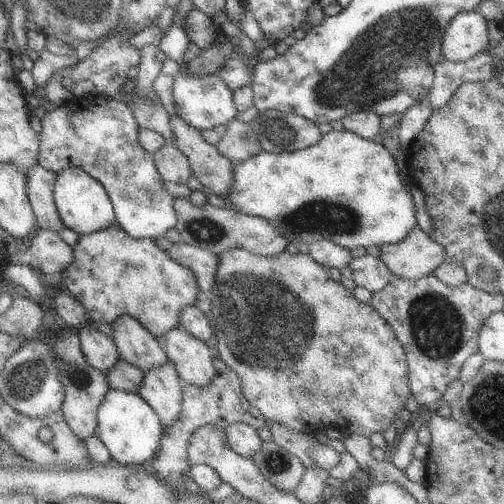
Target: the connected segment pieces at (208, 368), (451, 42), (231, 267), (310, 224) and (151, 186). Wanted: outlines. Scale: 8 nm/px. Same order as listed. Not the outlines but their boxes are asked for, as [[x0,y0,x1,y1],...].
[[161,325,216,388],[441,11,489,61],[208,248,411,438],[225,131,417,251],[37,95,177,240]]

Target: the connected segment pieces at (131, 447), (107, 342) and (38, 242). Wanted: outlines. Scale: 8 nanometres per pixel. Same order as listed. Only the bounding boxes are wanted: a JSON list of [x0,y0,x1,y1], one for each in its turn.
[[97,389,164,467],[77,323,120,374],[22,230,73,274]]

